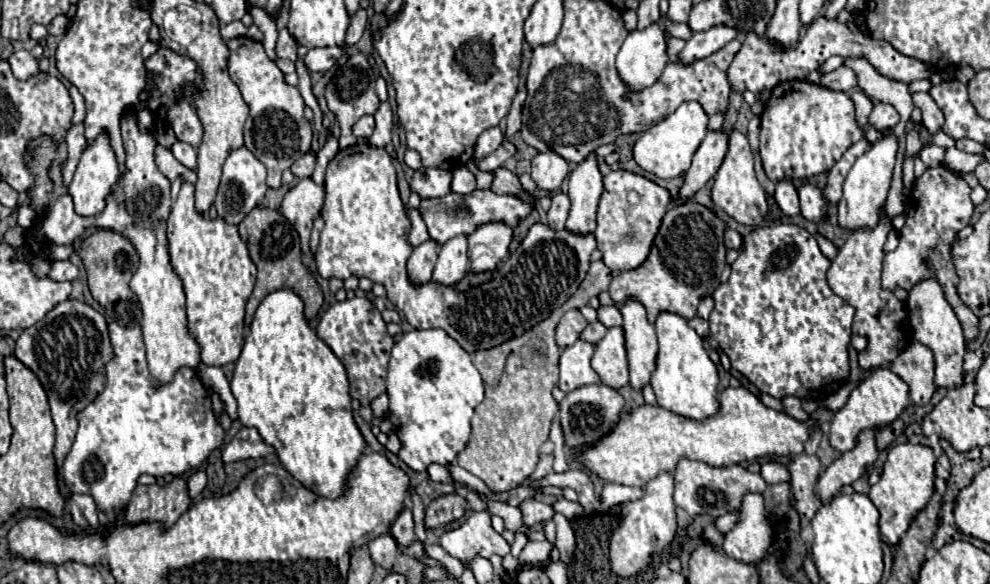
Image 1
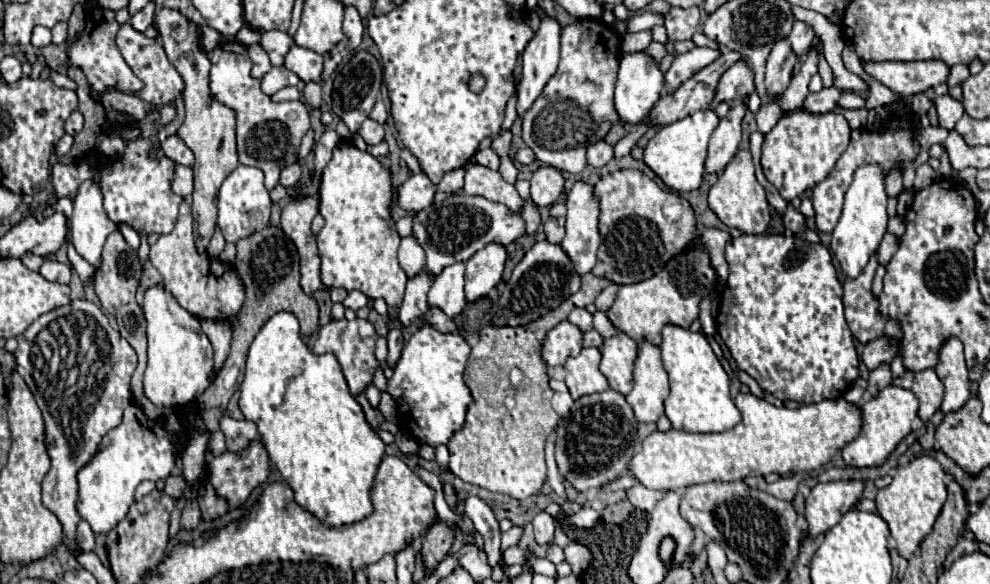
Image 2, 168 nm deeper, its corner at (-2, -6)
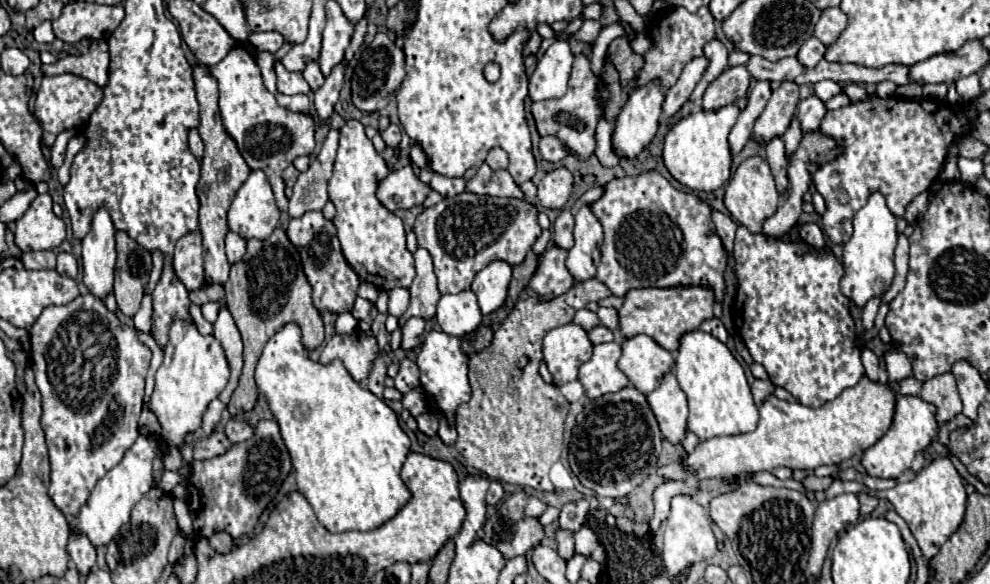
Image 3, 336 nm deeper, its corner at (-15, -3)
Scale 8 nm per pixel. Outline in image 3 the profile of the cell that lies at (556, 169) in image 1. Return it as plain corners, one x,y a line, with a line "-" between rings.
558,167
550,171
538,185
540,205
546,209
562,209
572,193
572,175
568,169

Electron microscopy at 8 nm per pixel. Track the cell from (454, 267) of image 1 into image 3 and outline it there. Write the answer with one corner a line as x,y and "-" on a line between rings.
472,291
442,295
438,301
436,321
440,329
448,335
456,335
456,337
470,335
482,321
476,295

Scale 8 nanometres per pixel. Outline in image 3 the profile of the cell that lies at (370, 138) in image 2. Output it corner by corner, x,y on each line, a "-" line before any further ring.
390,123
388,129
382,133
382,139
386,141
388,147
398,147
398,143
400,143
400,127

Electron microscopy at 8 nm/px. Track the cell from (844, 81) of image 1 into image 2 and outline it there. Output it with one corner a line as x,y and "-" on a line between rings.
831,86
831,88
823,88
821,92
815,92
815,94
807,94
805,98
805,104
803,108
813,112
813,114
823,114
823,112
829,112
837,106
837,100
841,96
841,90

